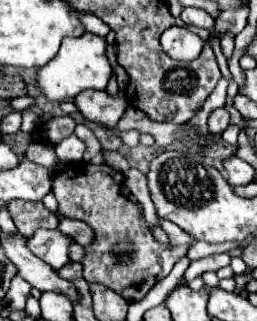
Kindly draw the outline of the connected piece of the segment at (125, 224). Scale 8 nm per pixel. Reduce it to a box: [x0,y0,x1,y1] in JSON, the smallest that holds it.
[52,165,189,302]

